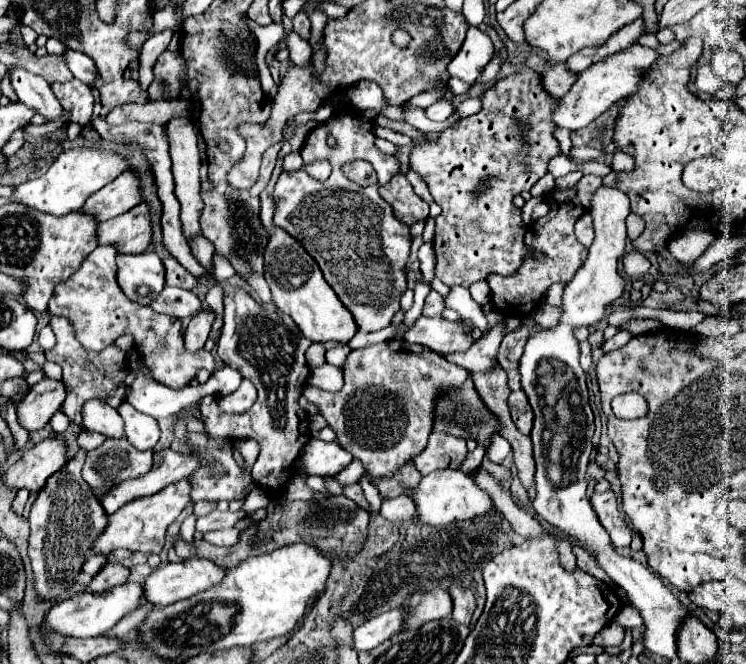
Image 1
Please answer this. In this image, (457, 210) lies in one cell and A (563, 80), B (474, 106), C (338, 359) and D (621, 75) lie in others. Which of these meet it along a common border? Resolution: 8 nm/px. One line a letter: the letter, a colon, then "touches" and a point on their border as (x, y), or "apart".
A: touches (546, 90)
B: touches (476, 112)
C: apart
D: touches (551, 114)

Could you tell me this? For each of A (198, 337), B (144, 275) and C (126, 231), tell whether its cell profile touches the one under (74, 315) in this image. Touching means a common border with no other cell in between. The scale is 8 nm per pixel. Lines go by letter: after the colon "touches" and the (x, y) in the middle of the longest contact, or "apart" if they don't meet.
A: touches (185, 345)
B: touches (122, 290)
C: touches (111, 244)

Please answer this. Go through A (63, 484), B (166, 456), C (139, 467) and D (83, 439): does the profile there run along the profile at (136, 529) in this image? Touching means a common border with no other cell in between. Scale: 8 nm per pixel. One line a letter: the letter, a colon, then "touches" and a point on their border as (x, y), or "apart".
A: touches (99, 533)
B: touches (147, 495)
C: apart
D: apart

